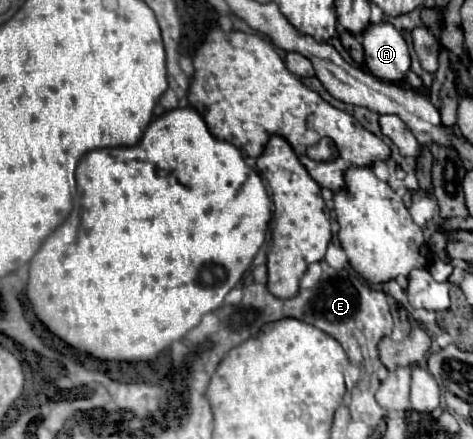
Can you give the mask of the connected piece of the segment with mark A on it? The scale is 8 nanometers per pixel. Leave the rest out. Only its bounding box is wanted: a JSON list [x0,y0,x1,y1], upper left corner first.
[363,22,411,84]

